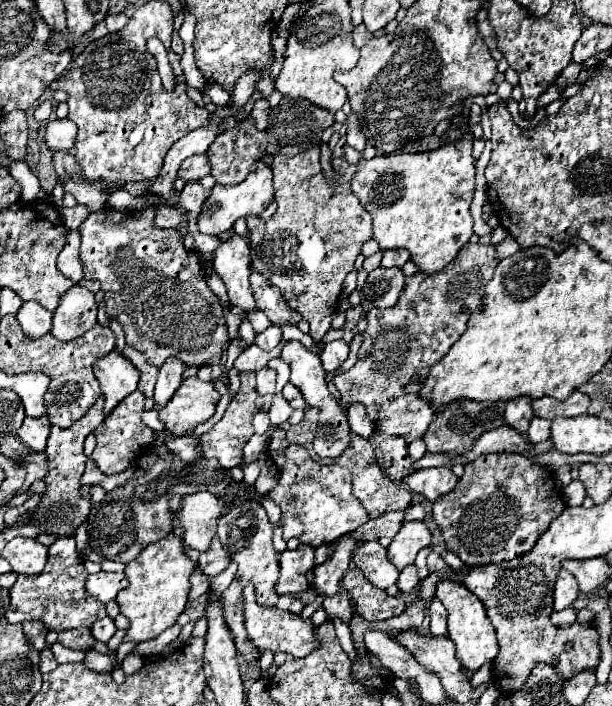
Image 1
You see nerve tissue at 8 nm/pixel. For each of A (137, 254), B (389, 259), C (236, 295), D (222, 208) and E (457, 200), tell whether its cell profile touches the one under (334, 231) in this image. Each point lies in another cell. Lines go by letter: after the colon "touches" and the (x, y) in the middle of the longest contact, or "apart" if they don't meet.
A: apart
B: apart
C: touches (250, 254)
D: touches (272, 183)
E: touches (360, 202)

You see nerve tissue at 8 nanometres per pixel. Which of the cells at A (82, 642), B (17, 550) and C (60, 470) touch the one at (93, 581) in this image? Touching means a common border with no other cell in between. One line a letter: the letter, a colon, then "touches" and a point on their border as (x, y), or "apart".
A: apart
B: apart
C: apart

